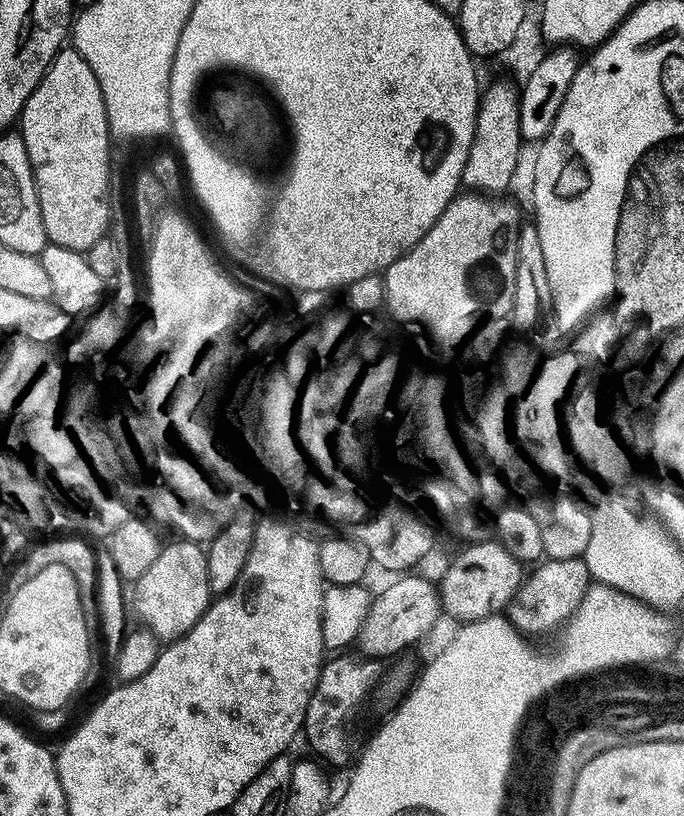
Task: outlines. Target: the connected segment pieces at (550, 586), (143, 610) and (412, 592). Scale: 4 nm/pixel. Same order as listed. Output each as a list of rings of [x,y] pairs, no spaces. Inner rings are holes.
[[[579,556],[554,558],[553,560],[544,558],[529,572],[532,573],[529,576],[527,573],[521,579],[520,589],[515,594],[514,602],[506,609],[508,619],[521,634],[548,632],[555,624],[563,625],[576,611],[578,602],[590,586],[586,562]]]
[[[187,538],[179,539],[161,547],[154,566],[135,580],[136,597],[130,600],[131,611],[136,611],[139,623],[152,631],[160,642],[171,642],[185,636],[204,617],[210,603],[205,549]]]
[[[405,575],[396,578],[392,585],[381,596],[377,595],[372,601],[370,610],[366,614],[366,622],[362,622],[362,630],[358,639],[358,648],[368,658],[392,656],[403,648],[422,639],[436,624],[436,619],[442,616],[442,600],[438,595],[438,588],[420,576]]]

